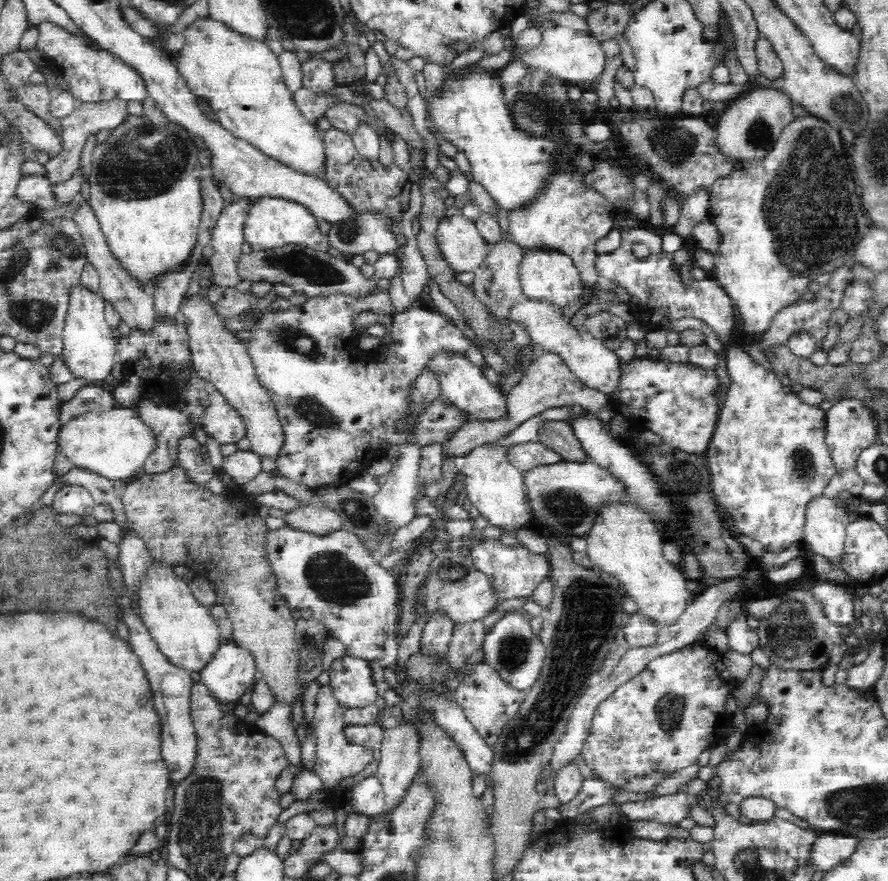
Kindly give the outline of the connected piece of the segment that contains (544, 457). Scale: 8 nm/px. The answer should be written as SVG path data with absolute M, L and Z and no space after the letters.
M540 440L512 446L508 450L508 457L523 473L530 472L538 466L548 466L563 461L560 453L549 449Z

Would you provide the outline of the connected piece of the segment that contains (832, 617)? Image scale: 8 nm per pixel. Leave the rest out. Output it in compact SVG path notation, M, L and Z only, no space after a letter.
M816 580L809 586L808 592L822 607L823 615L830 623L838 624L842 629L850 626L855 618L854 603L852 595L844 586Z

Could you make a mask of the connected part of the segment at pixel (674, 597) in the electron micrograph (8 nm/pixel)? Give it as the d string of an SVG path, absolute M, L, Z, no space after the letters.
M630 504L607 505L596 520L594 527L585 535L587 542L587 554L594 568L598 566L602 572L614 576L620 582L620 590L626 590L625 597L630 598L635 604L635 614L645 616L652 620L652 623L659 629L676 624L680 616L688 606L688 595L690 591L686 589L686 578L679 568L666 561L663 554L663 547L666 537L660 525L648 512L636 509Z

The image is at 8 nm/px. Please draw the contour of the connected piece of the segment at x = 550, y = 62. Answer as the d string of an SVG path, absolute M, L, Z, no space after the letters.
M555 26L543 31L543 42L541 46L530 50L530 52L522 53L521 49L517 47L520 54L516 58L522 60L527 67L541 69L548 72L550 75L562 80L567 86L576 86L583 91L592 91L601 81L602 73L606 68L606 52L602 50L600 42L594 39L592 36L588 36L586 33L578 30L572 30L562 26Z

